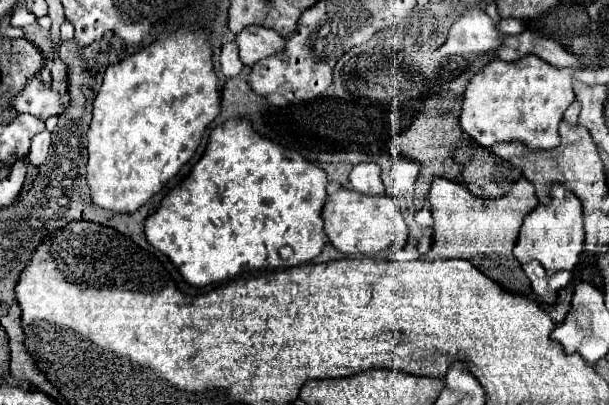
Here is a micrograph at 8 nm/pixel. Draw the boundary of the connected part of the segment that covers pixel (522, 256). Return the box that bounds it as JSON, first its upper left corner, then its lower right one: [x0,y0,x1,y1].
[513,184,585,272]

